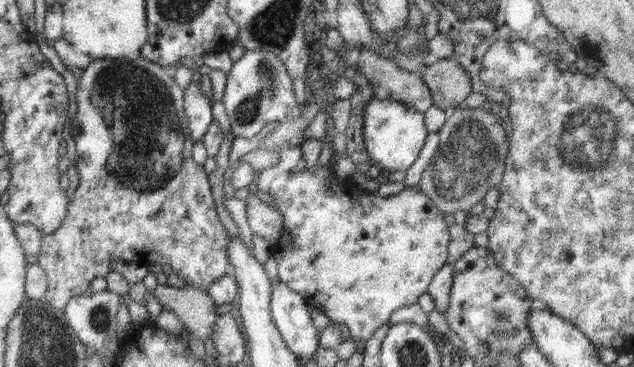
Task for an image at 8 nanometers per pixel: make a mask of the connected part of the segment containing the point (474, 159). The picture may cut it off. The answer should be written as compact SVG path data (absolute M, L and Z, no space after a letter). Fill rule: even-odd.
M458 108L447 118L439 135L439 150L434 154L429 166L422 173L422 179L417 187L430 198L444 215L450 215L459 211L468 213L470 209L486 197L490 188L500 185L503 179L504 166L509 151L509 137L500 125L501 119L497 114L489 110L479 108Z

